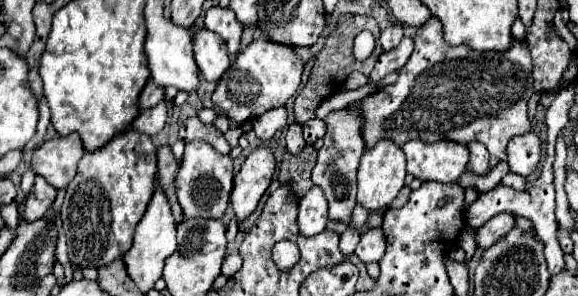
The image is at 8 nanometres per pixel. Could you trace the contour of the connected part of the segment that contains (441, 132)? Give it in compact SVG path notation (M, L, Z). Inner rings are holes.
M430 18L420 26L414 34L414 52L408 62L400 68L400 76L394 84L388 84L364 100L360 100L360 108L364 110L364 142L366 148L374 146L378 140L388 138L402 146L408 140L454 140L460 144L468 144L472 140L482 142L492 156L498 160L506 160L506 146L510 138L518 134L526 134L530 130L528 120L528 100L532 96L532 62L530 50L520 42L514 42L506 52L476 52L466 46L448 46L442 40L442 24L438 18Z

